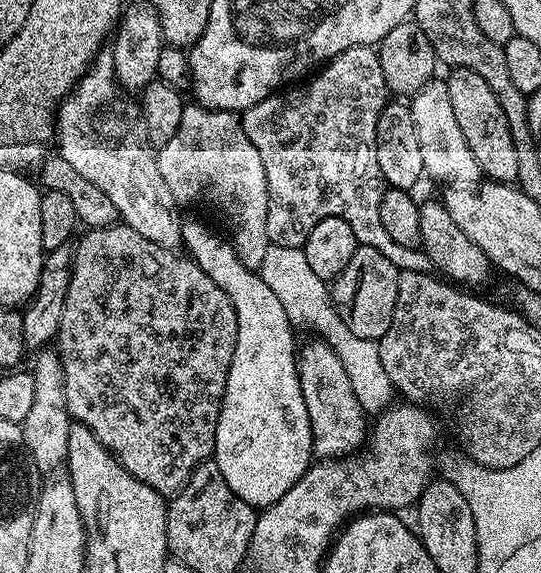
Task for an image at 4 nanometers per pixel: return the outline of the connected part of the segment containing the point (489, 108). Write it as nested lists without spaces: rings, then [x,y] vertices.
[[[456,68],[445,77],[448,94],[452,101],[452,110],[456,114],[456,122],[464,133],[464,142],[468,142],[468,150],[476,158],[481,175],[500,184],[514,184],[516,176],[516,145],[512,142],[512,134],[508,130],[508,118],[496,102],[496,94],[480,74],[467,68]]]

